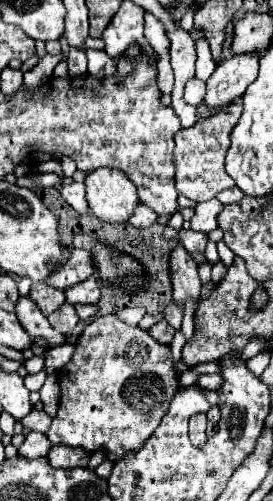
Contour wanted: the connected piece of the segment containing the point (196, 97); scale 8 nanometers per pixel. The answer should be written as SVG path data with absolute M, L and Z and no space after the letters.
M192 77L192 79L188 79L188 83L184 87L184 101L188 105L198 107L202 103L202 99L204 99L204 93L206 93L206 83L196 79L196 77Z

